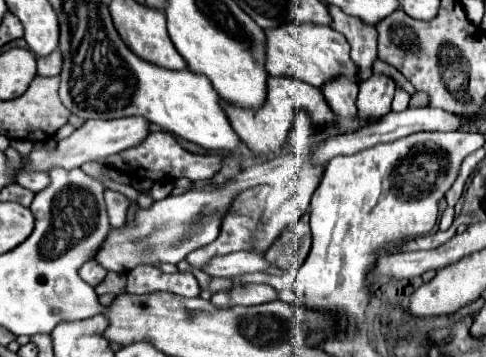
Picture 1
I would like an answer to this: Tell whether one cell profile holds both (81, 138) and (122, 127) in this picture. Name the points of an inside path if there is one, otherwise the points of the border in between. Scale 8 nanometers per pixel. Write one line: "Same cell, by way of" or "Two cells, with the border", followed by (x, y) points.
Same cell, by way of (103, 136)

